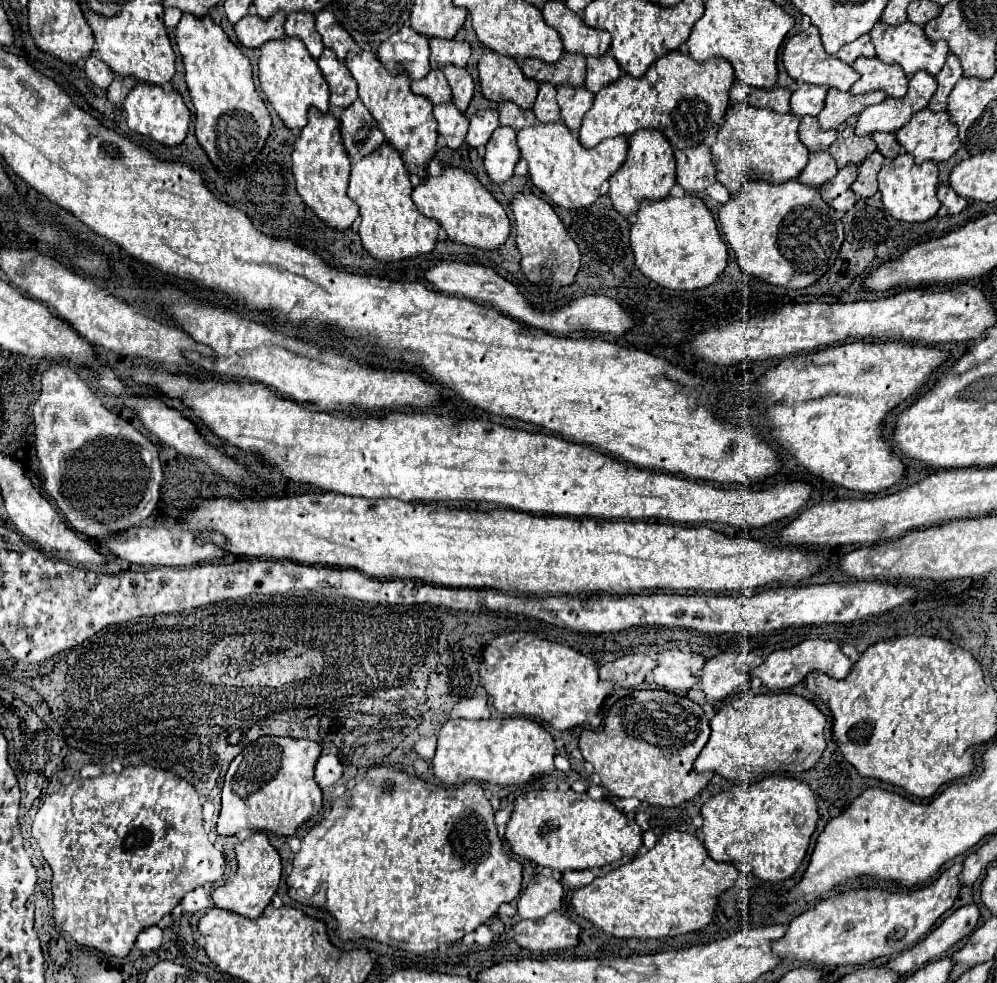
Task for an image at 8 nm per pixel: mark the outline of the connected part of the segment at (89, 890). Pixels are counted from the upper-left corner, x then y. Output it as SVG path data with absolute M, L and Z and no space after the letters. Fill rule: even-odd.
M139 765L139 767L125 767L121 773L111 773L111 775L99 775L95 779L73 779L69 785L61 787L57 793L49 795L45 799L45 803L39 807L35 821L33 821L33 835L43 851L43 857L47 859L47 863L53 869L53 905L55 905L55 921L57 927L61 927L65 933L69 933L79 945L85 947L93 947L99 949L107 955L115 955L115 957L125 957L129 955L137 935L151 925L157 925L165 915L169 915L173 911L173 907L193 889L197 887L205 887L211 885L215 881L219 881L223 877L223 869L225 869L225 859L223 853L217 851L213 847L213 843L209 841L205 829L203 829L203 813L201 813L201 803L199 803L199 795L195 793L193 785L187 783L185 779L177 777L171 771L163 771L163 769L153 769L149 765Z

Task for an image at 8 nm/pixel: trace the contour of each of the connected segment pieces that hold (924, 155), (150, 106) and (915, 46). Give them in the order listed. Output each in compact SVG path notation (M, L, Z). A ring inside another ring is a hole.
M923 109L923 111L917 111L911 121L901 127L897 133L895 133L895 139L905 147L905 151L909 155L915 157L915 163L923 163L923 161L947 161L957 149L959 149L959 137L957 137L957 127L947 119L947 113L941 111L941 113L931 113L929 109Z
M137 83L137 87L133 87L133 91L127 95L125 103L125 117L127 117L127 125L131 131L137 131L139 135L145 135L155 141L159 141L161 145L167 147L175 147L179 145L189 129L189 109L185 107L181 95L175 89L169 87L159 87L159 85L147 85L147 83Z
M879 21L873 29L871 29L871 39L873 39L873 45L875 45L875 51L877 51L877 57L883 61L883 63L897 63L903 67L905 75L907 77L913 77L917 71L925 71L929 75L937 75L943 65L945 65L945 59L949 55L949 47L945 41L929 41L923 33L921 27L915 27L913 23L903 23L899 27L883 27L883 23Z

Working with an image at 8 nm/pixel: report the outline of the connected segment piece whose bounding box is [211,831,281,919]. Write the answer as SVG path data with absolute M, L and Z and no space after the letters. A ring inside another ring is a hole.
M263 831L253 833L245 841L235 845L235 859L237 859L237 871L235 877L229 879L225 885L217 887L211 895L215 907L239 913L247 919L257 919L263 909L271 903L271 897L275 895L279 881L281 881L281 857L271 847L267 835Z

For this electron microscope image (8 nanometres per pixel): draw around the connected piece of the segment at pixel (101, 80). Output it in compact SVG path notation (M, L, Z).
M95 53L85 59L83 71L85 71L85 75L89 77L89 81L91 81L95 87L99 87L99 89L107 89L107 87L111 85L111 81L115 79L113 71L111 71Z

